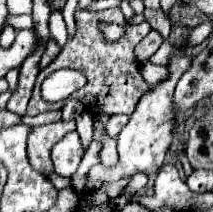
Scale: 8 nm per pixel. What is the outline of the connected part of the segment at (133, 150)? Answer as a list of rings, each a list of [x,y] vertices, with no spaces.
[[[175,50],[173,56],[171,56],[171,62],[169,62],[169,78],[161,84],[157,84],[151,92],[147,92],[133,116],[129,118],[127,126],[121,130],[119,134],[119,162],[115,166],[104,167],[101,164],[97,164],[91,168],[87,175],[86,181],[98,181],[115,182],[115,180],[121,180],[121,178],[131,178],[135,176],[137,172],[145,172],[147,176],[159,172],[159,168],[163,166],[163,160],[165,160],[165,154],[169,150],[169,144],[171,144],[171,138],[173,138],[173,126],[175,126],[175,116],[171,116],[171,100],[173,100],[173,90],[175,90],[175,84],[177,80],[183,76],[183,72],[191,66],[191,56],[185,52],[185,50]]]

